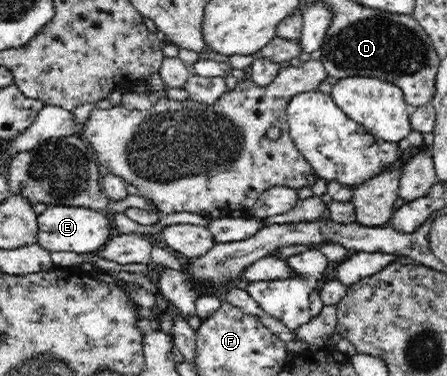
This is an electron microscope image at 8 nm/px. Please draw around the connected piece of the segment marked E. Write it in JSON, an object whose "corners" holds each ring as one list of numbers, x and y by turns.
{"corners":[[52,206,37,216,37,243,50,252,96,253,115,235,112,217,104,212,76,206]]}

